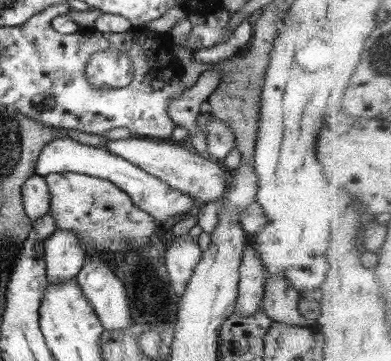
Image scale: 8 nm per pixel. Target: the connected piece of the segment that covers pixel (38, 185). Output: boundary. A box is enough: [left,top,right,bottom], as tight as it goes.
[21,174,51,221]

